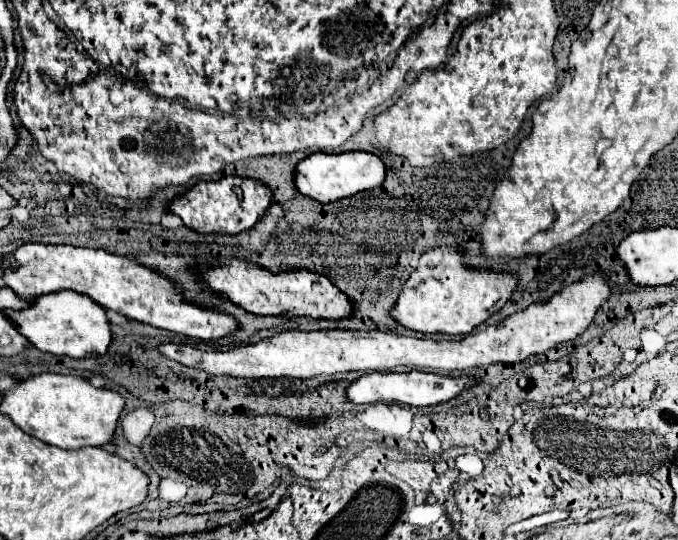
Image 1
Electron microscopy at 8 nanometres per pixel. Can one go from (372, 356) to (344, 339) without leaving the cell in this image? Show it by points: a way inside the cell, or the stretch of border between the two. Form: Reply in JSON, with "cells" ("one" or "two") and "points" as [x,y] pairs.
{"cells":"one","points":[[356,350]]}

